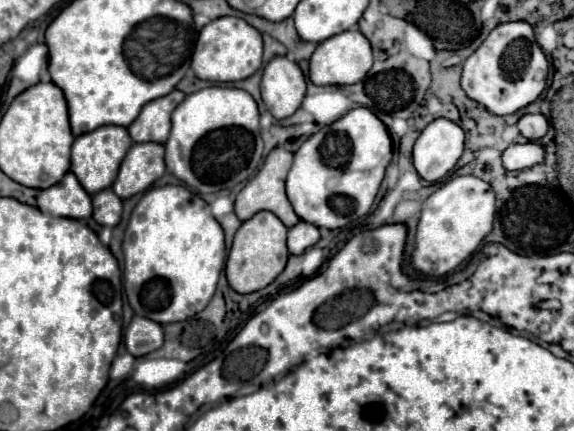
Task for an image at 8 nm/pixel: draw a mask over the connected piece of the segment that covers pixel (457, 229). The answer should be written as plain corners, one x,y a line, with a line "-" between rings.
462,175
454,177
436,189
428,199
426,207
422,209
418,231
416,231
416,249
412,253
414,267
426,275
442,277
454,271
464,259
468,259
482,239
492,231
494,211
496,211
496,195
490,183

